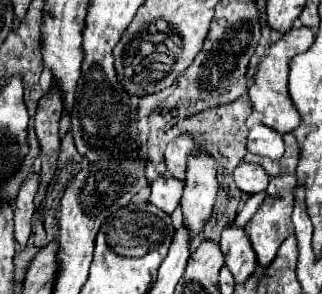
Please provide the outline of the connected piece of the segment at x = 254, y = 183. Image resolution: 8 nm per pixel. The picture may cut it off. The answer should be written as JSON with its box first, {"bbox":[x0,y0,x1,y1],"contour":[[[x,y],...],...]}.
{"bbox":[234,162,268,194],"contour":[[[242,162],[236,170],[234,170],[234,182],[236,186],[246,192],[246,194],[256,194],[256,192],[262,192],[266,190],[268,186],[268,174],[256,166],[256,164],[246,164]]]}

